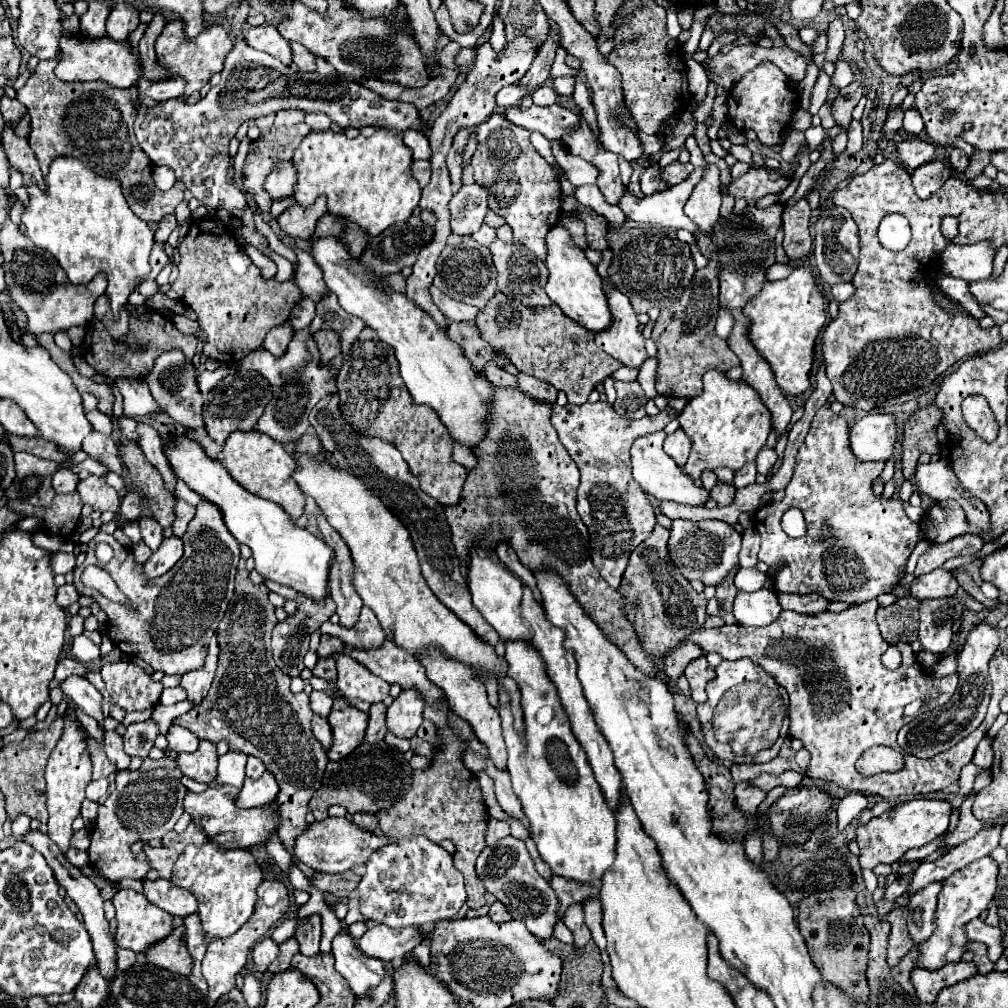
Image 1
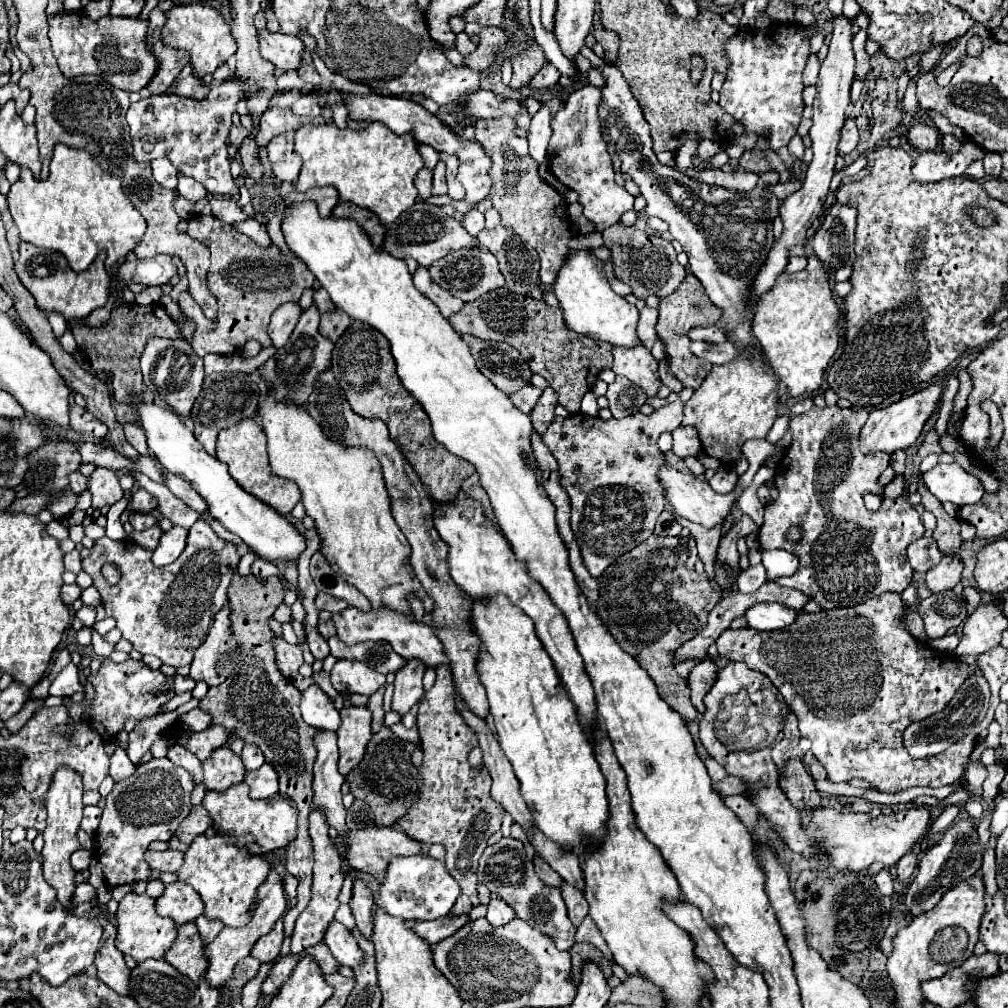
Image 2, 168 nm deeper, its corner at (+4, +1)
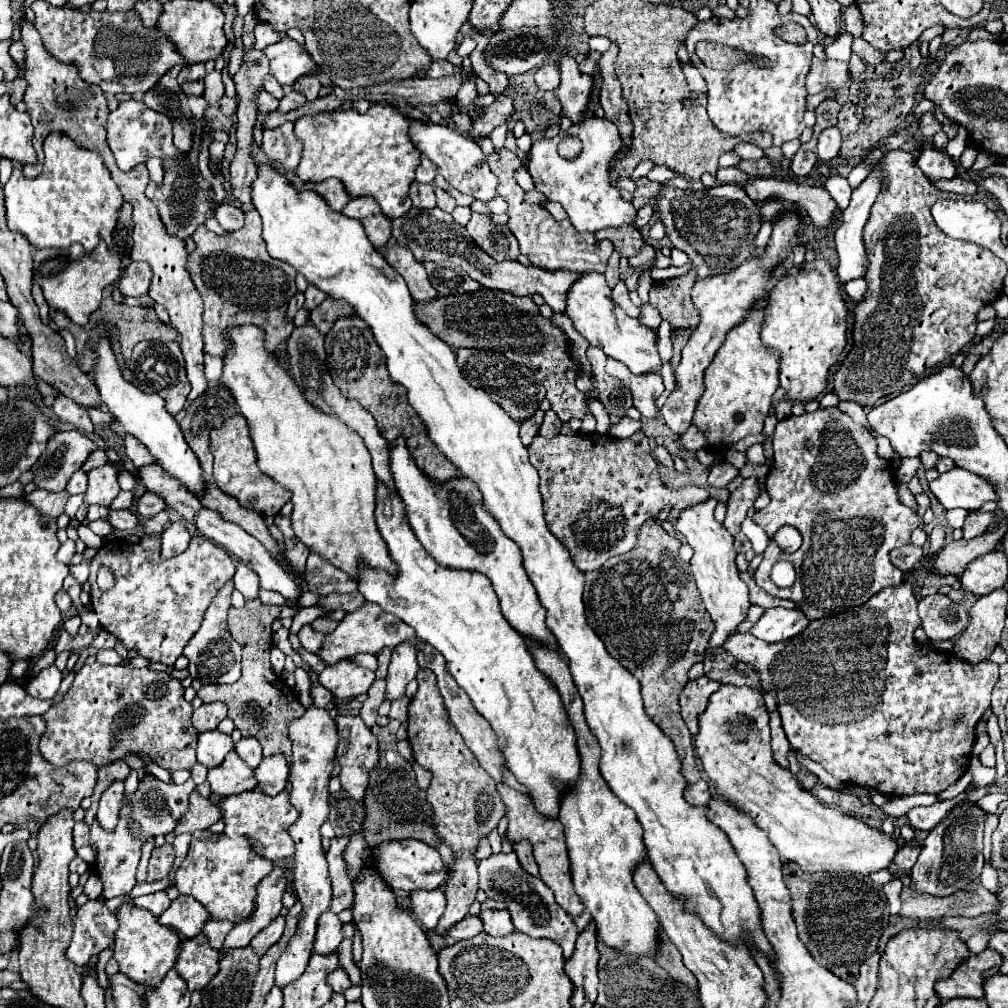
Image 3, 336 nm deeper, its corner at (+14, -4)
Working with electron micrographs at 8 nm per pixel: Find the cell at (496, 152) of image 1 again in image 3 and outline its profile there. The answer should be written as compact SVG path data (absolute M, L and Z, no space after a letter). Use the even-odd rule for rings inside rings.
M508 148L494 150L492 154L486 156L486 160L488 160L488 166L492 168L492 172L500 180L496 194L508 202L508 210L506 210L506 214L510 216L508 228L512 230L516 240L520 242L520 250L532 262L532 266L538 266L538 268L544 268L550 272L570 270L570 272L578 272L578 274L590 272L590 270L596 270L596 272L606 270L608 258L614 252L614 246L610 244L610 240L598 242L590 234L582 236L576 232L576 228L570 224L570 220L558 222L552 218L552 214L546 208L542 208L538 204L526 204L524 190L518 186L518 182L514 178L514 174L522 166L522 162L512 150L508 150Z

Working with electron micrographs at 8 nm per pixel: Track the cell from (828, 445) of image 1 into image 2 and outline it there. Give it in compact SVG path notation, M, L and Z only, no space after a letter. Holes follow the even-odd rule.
M838 405L832 407L812 407L810 411L792 417L790 433L792 443L786 449L778 469L774 483L780 491L780 497L766 505L764 523L758 531L758 541L762 549L784 549L798 557L800 565L794 575L780 577L776 583L782 587L798 589L806 597L814 599L822 609L834 607L856 607L870 597L882 595L886 591L902 593L910 583L914 569L908 563L906 547L908 543L920 539L924 535L924 525L920 513L908 499L884 499L880 511L868 511L864 507L862 495L866 491L884 493L884 485L878 483L882 471L890 463L890 453L886 451L860 451L860 427L866 423L868 411L864 407L858 409L844 409ZM792 525L800 525L804 529L804 537L800 543L786 541L786 531Z

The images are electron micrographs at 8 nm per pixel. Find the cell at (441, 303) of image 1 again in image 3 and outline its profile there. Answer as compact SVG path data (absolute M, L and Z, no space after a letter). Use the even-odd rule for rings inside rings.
M390 248L384 258L392 264L392 268L396 268L396 272L406 280L408 290L412 294L412 298L420 304L432 302L438 298L438 294L434 292L434 288L430 286L430 280L426 276L426 270L422 264L418 264L414 260L414 256L410 256L410 252L406 252L406 248Z

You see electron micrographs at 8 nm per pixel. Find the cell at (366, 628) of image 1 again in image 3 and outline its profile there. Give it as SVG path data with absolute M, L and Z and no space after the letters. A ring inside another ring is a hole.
M308 556L306 562L306 588L310 592L316 594L354 594L358 592L358 584L354 580L350 580L344 572L340 572L338 568L334 568L332 564L326 564L326 560L322 560L320 556Z

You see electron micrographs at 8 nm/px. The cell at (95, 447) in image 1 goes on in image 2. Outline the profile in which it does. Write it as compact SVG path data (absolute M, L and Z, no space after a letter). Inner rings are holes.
M78 405L70 407L70 425L72 429L80 431L86 437L102 439L108 433L108 427L102 421L94 419L92 413L88 413L84 407L78 407Z

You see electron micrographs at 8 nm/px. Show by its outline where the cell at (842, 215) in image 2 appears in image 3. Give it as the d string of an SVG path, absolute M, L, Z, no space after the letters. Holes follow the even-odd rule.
M860 162L852 172L850 172L850 176L848 176L848 182L850 182L850 188L858 188L866 178L868 178L868 174L870 174L870 168L872 166L868 166L866 162Z

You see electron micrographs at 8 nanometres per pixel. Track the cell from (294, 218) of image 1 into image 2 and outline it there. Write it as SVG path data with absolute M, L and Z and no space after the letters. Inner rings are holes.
M314 187L312 191L306 191L306 193L292 193L286 197L286 203L306 201L306 199L314 199L318 203L320 215L330 215L332 207L336 207L340 203L336 187Z

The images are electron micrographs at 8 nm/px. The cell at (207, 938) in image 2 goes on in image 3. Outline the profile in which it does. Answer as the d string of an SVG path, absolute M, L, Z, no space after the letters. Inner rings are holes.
M208 920L206 924L204 924L204 928L202 928L202 934L208 938L208 942L210 942L210 946L212 948L216 948L216 950L220 950L222 948L222 940L224 940L224 936L226 936L226 932L232 928L234 924L230 924L230 922L226 922L226 920Z

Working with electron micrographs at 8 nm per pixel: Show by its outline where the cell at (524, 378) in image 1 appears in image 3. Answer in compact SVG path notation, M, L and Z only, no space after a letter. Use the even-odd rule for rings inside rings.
M548 410L546 414L544 414L544 422L542 422L542 426L540 426L540 430L538 430L538 434L540 436L544 436L544 438L550 438L550 436L556 436L556 432L560 430L560 420L558 420L558 416L552 412L552 410Z

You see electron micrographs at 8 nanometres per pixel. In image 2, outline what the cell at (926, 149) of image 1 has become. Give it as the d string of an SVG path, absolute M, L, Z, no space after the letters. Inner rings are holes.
M918 123L910 129L908 143L918 151L932 151L938 145L938 129L932 125Z

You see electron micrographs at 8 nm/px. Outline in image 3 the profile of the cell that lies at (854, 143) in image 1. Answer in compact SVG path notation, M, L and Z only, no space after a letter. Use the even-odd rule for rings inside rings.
M836 126L822 130L822 134L818 136L818 148L816 148L818 160L830 162L832 158L838 156L840 146L842 146L842 138L840 138L840 130Z

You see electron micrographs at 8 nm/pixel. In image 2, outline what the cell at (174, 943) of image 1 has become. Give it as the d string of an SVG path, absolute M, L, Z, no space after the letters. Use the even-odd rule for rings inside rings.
M186 923L178 929L178 939L166 953L166 961L176 967L182 975L190 977L196 985L204 977L208 961L204 955L204 943L200 949L200 933L194 923Z

